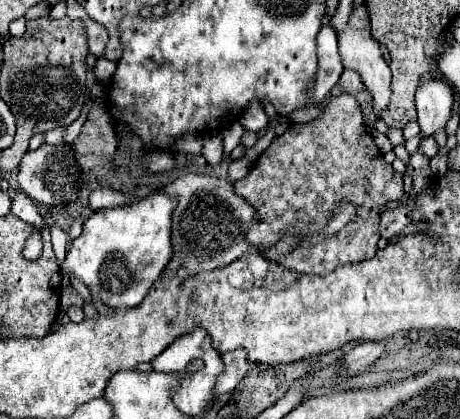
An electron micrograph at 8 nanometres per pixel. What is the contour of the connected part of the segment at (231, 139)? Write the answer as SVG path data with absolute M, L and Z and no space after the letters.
M233 123L225 133L223 133L223 141L225 141L225 155L229 155L239 143L241 143L241 135L245 133L245 129L239 123Z

